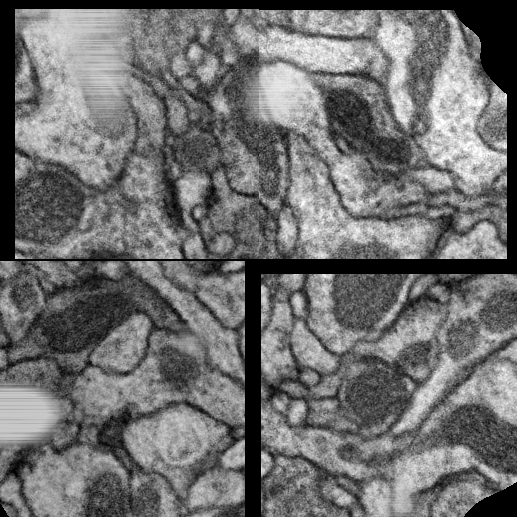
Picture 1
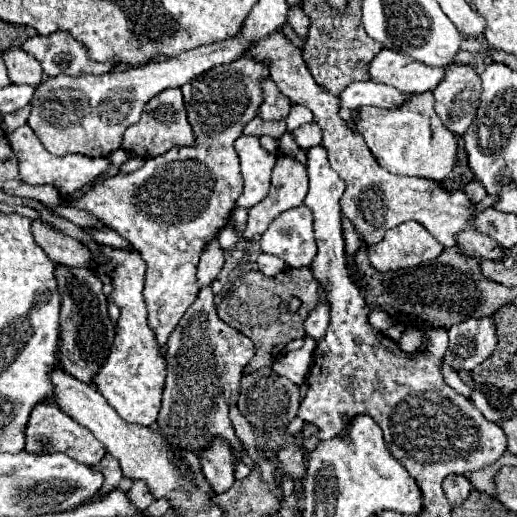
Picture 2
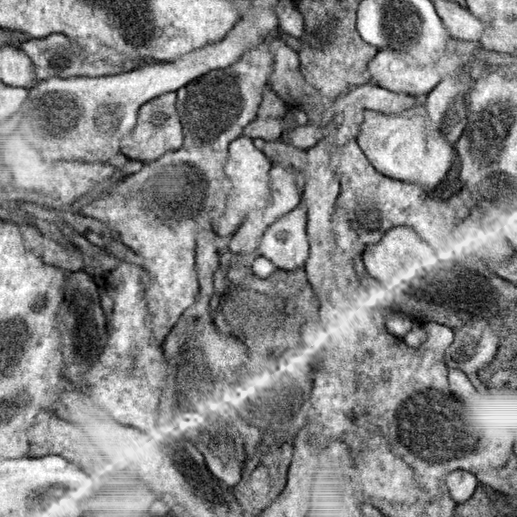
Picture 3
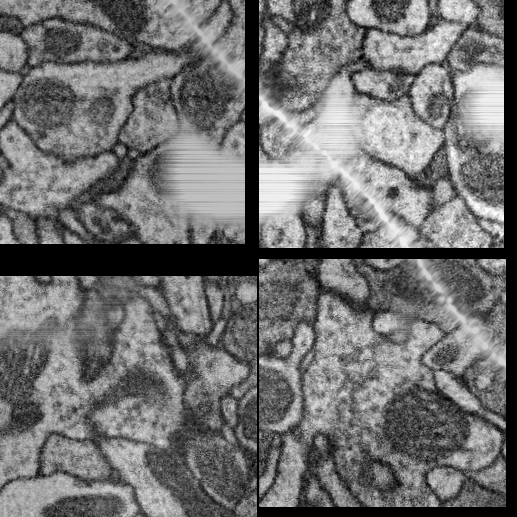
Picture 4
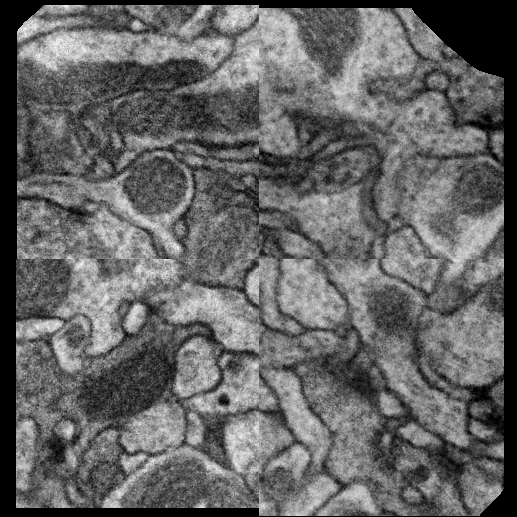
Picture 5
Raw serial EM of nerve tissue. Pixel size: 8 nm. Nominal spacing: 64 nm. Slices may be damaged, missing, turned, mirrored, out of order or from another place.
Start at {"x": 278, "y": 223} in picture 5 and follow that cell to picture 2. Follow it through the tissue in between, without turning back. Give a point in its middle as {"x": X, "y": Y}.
{"x": 206, "y": 359}

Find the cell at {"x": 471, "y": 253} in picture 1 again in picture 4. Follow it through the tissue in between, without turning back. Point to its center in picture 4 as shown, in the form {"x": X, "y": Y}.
{"x": 24, "y": 372}

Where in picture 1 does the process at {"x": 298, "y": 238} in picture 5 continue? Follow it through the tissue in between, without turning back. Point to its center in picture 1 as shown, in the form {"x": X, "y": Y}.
{"x": 286, "y": 234}

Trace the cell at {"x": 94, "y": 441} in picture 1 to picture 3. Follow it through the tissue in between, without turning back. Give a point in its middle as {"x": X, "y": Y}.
{"x": 463, "y": 204}

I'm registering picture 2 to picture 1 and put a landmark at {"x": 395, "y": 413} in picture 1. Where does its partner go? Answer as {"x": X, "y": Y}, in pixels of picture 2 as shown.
{"x": 212, "y": 71}

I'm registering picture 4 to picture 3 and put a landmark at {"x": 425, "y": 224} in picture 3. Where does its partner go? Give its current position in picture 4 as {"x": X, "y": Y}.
{"x": 412, "y": 205}

